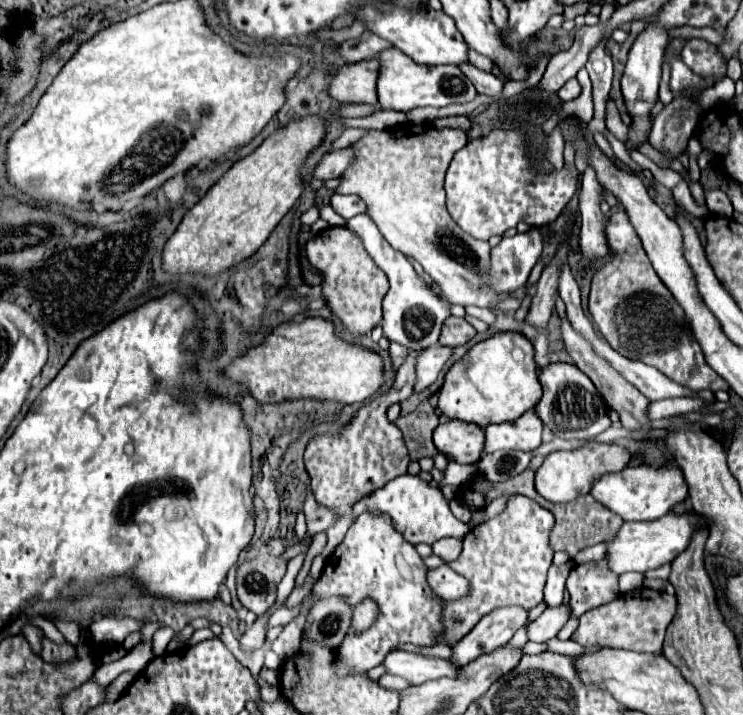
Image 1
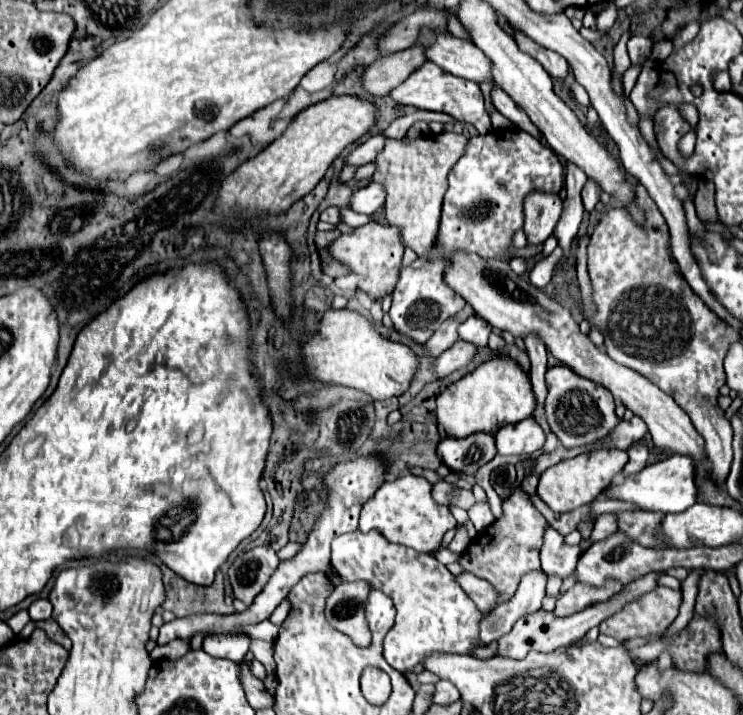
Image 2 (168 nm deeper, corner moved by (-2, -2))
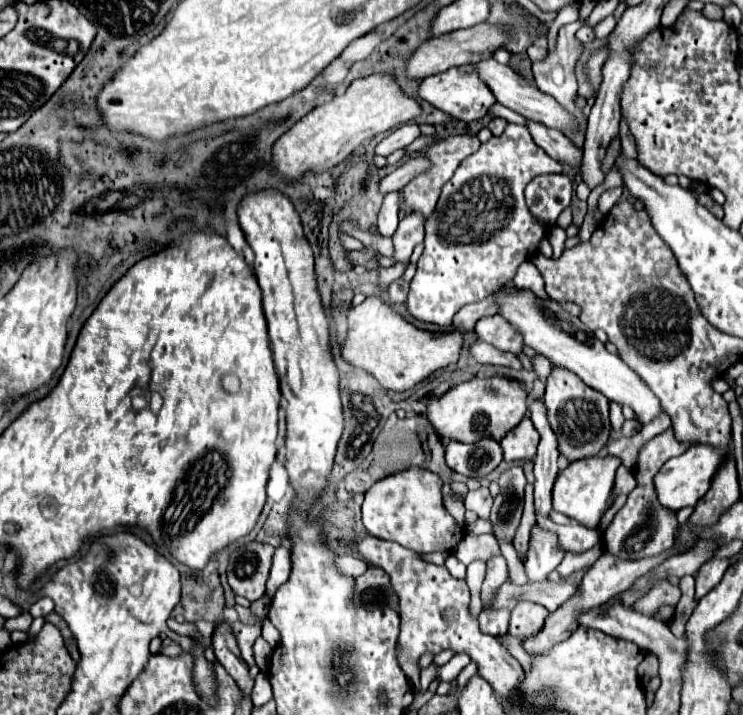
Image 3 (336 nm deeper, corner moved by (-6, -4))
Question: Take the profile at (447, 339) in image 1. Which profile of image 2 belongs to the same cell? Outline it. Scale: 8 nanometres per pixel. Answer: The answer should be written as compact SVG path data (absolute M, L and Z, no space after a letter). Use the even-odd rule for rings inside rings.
M471 316L459 326L459 338L465 342L473 342L475 346L487 346L489 334L491 334L489 322L485 322L479 316Z

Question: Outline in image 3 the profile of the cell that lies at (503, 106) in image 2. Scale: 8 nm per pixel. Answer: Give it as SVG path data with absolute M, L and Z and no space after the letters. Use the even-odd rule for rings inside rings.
M527 120L527 130L533 136L535 144L539 148L543 148L551 158L559 160L559 162L567 162L569 166L573 166L579 172L581 166L581 150L577 150L563 132L553 130L553 128L545 128L545 124L541 122L533 122Z

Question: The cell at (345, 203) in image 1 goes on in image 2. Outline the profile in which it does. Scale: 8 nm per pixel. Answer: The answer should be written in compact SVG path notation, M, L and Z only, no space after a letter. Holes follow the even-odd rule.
M369 182L369 186L357 190L351 198L351 208L363 214L375 214L385 204L385 188L379 182Z

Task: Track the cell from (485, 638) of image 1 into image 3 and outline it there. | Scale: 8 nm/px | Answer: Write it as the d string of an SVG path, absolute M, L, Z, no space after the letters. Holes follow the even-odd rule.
M533 526L529 552L525 560L525 574L529 582L545 582L561 560L563 552L557 548L557 538L551 532Z

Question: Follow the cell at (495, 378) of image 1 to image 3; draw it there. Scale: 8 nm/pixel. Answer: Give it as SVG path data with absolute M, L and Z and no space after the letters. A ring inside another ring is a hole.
M505 376L471 378L453 386L439 398L433 398L427 408L427 418L445 440L477 442L481 438L501 440L511 428L515 428L527 414L527 392L515 380Z

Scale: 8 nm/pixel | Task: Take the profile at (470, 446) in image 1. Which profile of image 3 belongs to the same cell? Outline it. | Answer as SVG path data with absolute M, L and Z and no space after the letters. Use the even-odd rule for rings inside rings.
M483 438L475 444L451 440L445 448L447 466L469 478L483 478L503 460L501 446L493 438Z

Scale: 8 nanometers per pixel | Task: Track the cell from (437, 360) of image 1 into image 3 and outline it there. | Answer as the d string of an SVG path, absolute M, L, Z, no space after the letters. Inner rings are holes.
M473 342L471 348L469 348L469 358L479 362L479 364L499 364L499 366L509 366L509 368L515 368L519 370L521 368L521 362L517 360L515 354L511 352L501 352L497 348L493 348L491 344L487 342Z

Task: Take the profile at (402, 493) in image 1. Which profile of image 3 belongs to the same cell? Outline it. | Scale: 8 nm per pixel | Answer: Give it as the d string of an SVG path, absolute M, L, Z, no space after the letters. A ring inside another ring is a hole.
M407 468L375 482L363 502L363 524L367 532L375 538L397 542L419 554L451 552L465 534L443 506L441 486L441 478L423 468Z

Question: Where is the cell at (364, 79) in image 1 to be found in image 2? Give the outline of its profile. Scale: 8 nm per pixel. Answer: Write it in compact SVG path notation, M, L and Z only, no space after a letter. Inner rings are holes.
M415 44L407 50L385 54L375 60L363 74L363 86L373 96L387 96L393 88L409 78L421 64L427 62L425 48Z

